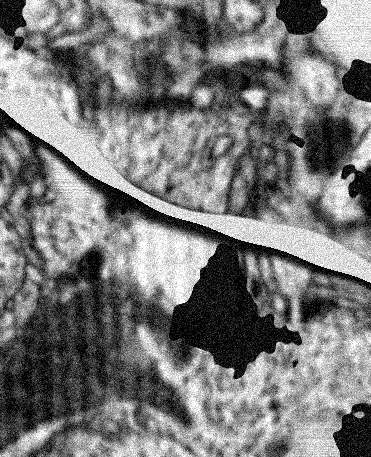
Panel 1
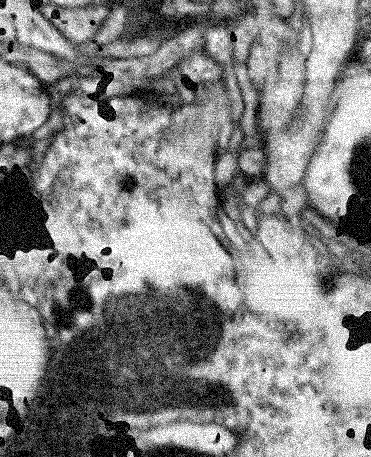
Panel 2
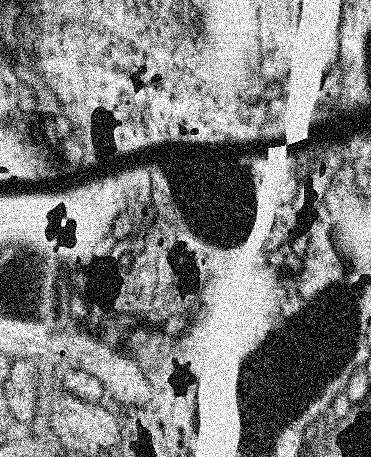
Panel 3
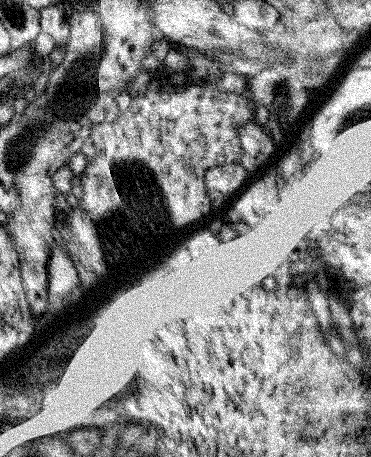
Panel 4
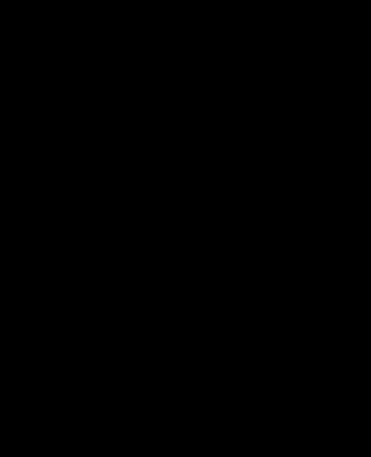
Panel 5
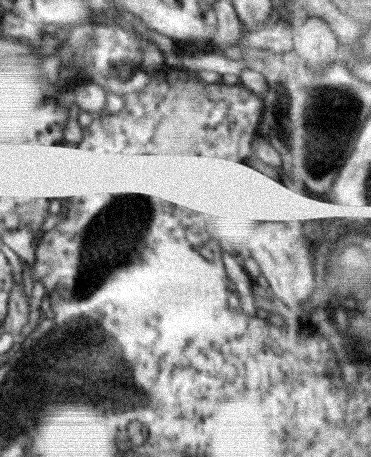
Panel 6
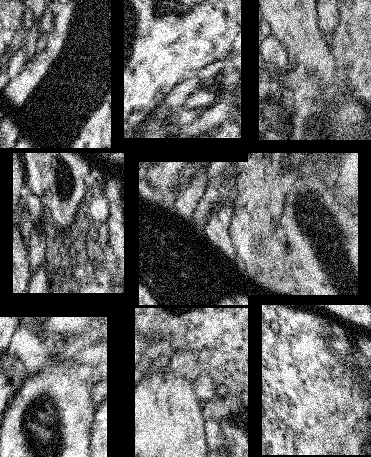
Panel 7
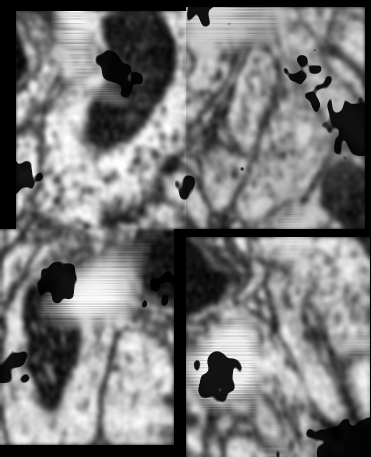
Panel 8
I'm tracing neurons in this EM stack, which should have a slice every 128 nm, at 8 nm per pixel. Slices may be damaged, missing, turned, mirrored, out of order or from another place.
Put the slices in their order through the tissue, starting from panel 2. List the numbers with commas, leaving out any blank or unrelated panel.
2, 1, 6, 4, 3, 7, 8

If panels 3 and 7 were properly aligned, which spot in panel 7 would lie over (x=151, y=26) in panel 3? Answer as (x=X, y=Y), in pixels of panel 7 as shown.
(x=267, y=400)

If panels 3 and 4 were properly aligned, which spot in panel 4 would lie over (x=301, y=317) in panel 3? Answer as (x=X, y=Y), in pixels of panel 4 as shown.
(x=66, y=139)

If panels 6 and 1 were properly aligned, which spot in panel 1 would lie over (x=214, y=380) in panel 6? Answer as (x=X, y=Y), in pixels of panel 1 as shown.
(x=215, y=385)

